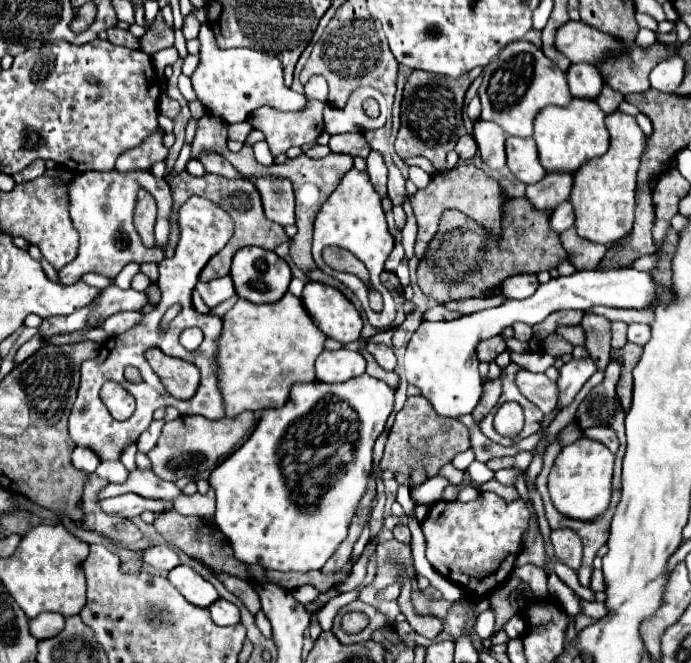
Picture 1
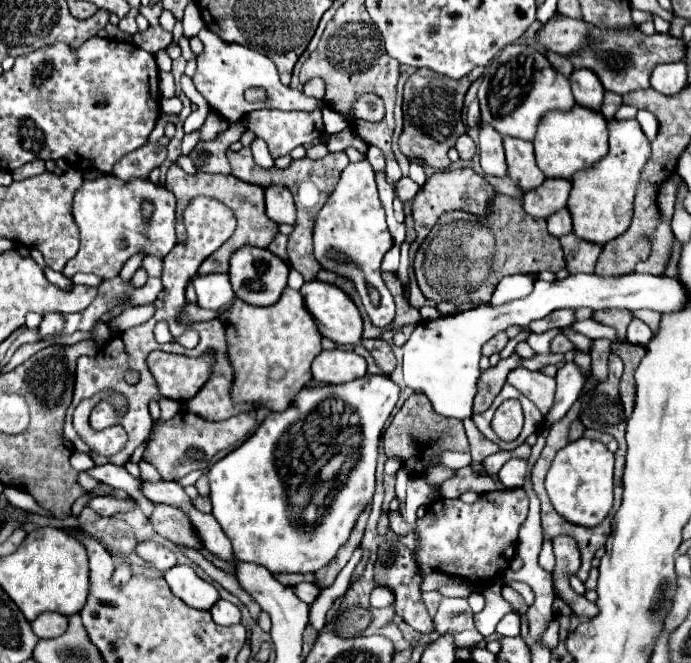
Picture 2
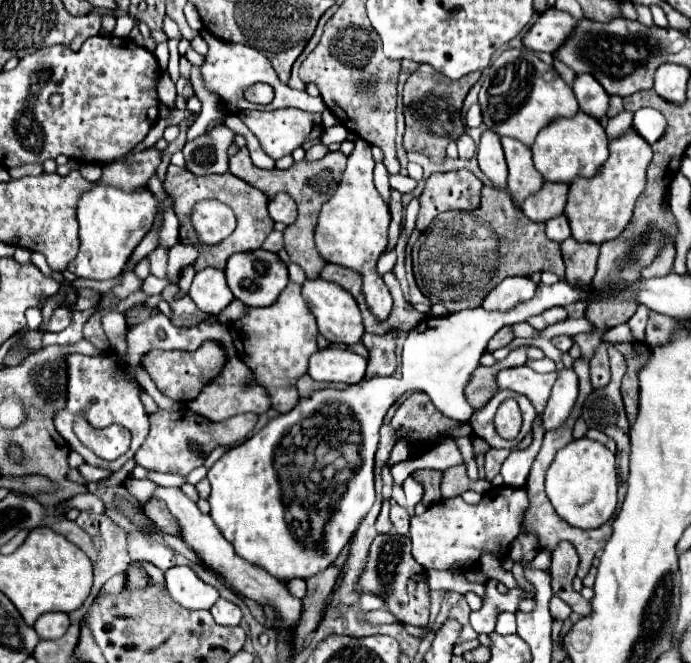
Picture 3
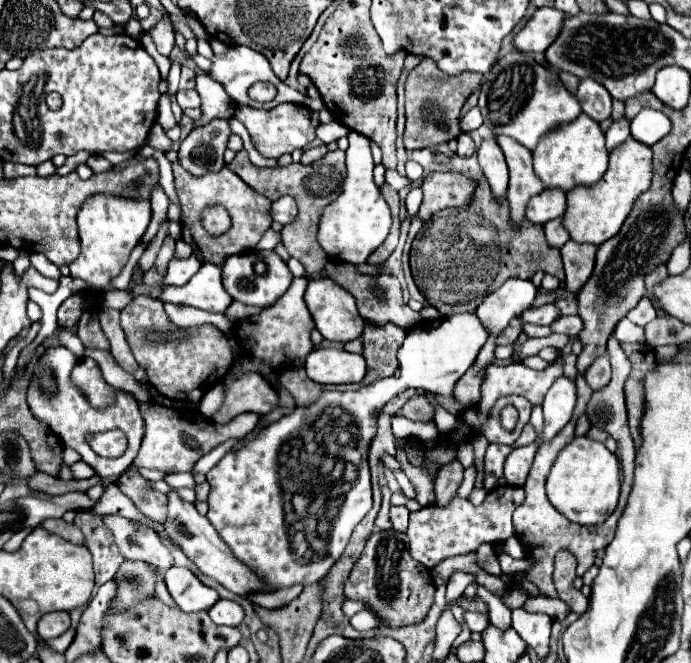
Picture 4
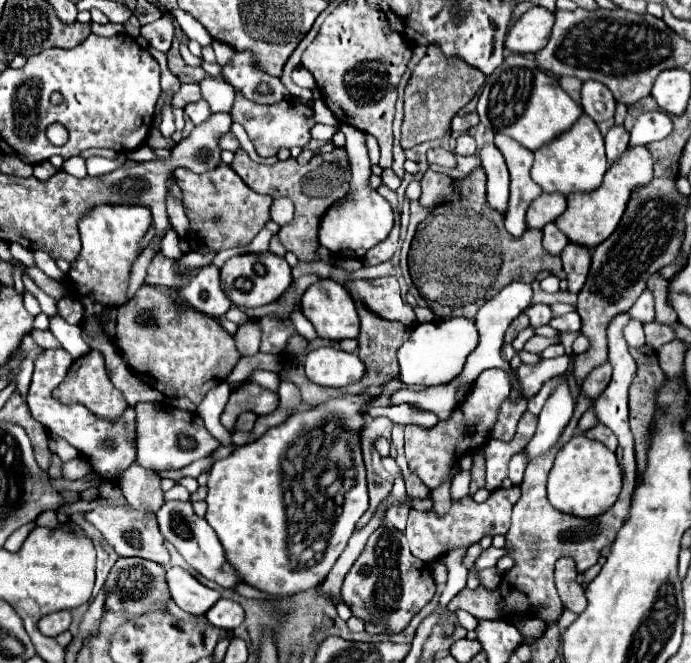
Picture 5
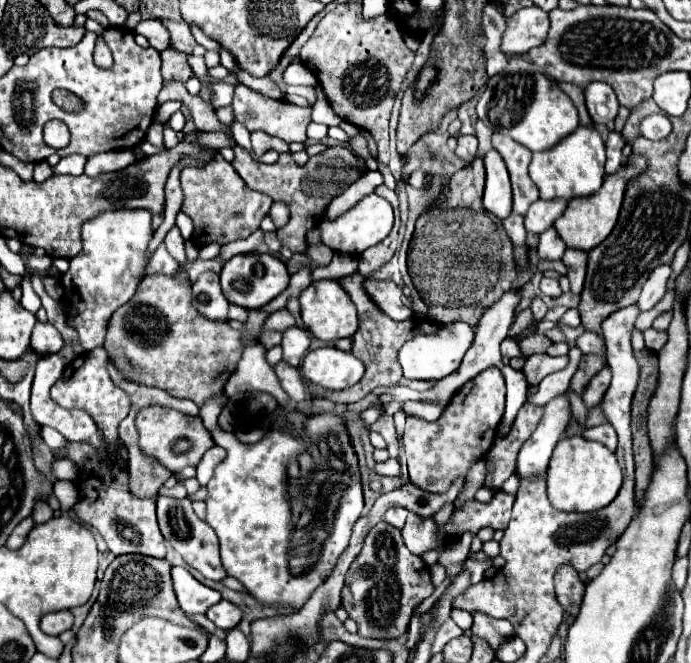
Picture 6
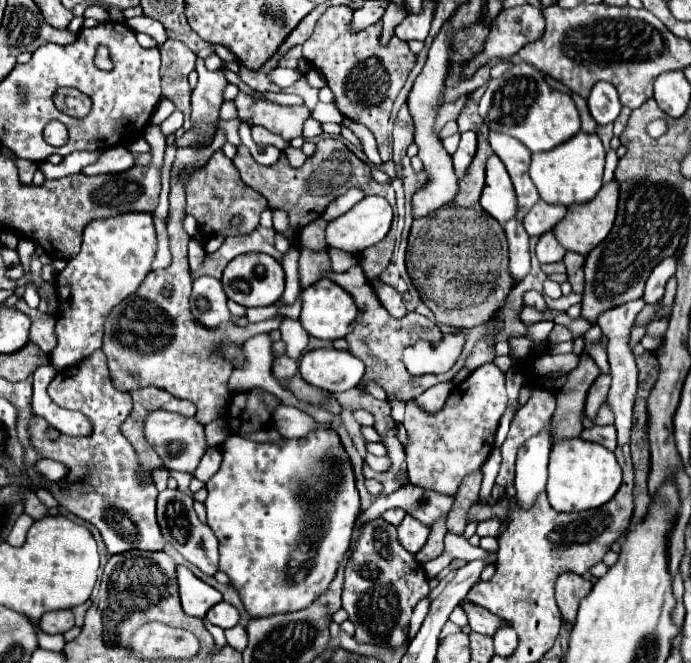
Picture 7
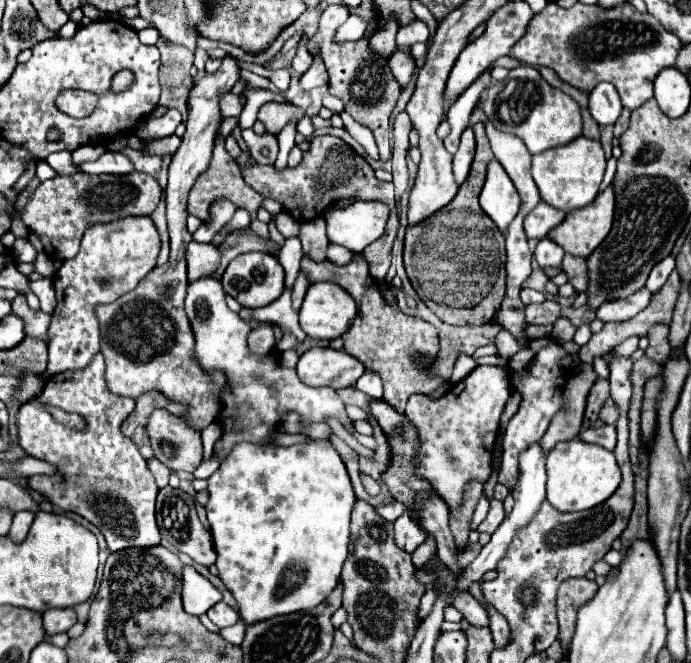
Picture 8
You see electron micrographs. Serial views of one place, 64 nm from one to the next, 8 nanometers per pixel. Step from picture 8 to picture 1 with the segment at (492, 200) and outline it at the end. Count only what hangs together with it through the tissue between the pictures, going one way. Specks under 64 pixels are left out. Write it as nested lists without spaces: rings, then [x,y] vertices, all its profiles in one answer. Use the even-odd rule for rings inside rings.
[[[476,120],[472,136],[478,144],[482,160],[494,168],[502,170],[506,166],[506,152],[504,152],[504,142],[506,142],[506,132],[492,122],[486,120]]]

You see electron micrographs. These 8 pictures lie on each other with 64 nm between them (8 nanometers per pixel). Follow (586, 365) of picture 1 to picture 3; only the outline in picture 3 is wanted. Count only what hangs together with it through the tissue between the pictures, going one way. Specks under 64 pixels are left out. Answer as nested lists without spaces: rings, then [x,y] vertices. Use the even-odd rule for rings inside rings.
[[[572,368],[558,370],[556,384],[552,388],[552,396],[548,400],[548,406],[542,414],[542,422],[546,430],[554,430],[560,424],[566,422],[574,402],[578,398],[578,376]]]

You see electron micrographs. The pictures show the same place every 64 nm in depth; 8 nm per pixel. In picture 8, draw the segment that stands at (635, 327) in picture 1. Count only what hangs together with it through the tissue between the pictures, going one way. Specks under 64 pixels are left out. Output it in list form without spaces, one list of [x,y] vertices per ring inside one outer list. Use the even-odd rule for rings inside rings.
[[[666,256],[662,262],[658,262],[652,268],[652,272],[648,276],[648,282],[646,282],[646,288],[650,290],[650,294],[660,292],[660,288],[666,284],[672,270],[674,270],[674,256]]]

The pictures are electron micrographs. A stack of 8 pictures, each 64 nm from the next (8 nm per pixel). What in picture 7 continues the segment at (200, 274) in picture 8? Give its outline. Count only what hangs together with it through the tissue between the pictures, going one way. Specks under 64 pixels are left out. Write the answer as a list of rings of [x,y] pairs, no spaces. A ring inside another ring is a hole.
[[[190,238],[190,242],[188,242],[188,258],[190,258],[190,270],[196,270],[202,264],[202,260],[206,258],[204,246],[194,238]]]

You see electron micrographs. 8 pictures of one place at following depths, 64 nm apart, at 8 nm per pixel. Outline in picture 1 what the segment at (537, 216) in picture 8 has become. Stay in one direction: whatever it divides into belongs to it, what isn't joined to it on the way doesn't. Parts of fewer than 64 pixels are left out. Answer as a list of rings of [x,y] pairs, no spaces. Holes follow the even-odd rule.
[[[548,172],[544,180],[526,188],[526,198],[540,210],[552,210],[570,198],[574,176],[566,172]]]

